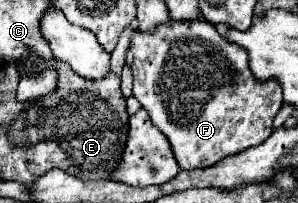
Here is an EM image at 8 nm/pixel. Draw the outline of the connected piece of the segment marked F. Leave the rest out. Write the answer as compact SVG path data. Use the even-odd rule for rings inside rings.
M204 19L170 21L156 25L152 31L136 29L126 51L126 63L134 75L134 97L148 111L152 123L168 137L180 169L206 169L228 155L264 143L282 107L280 85L256 81L248 69L248 53L220 37L216 27Z

